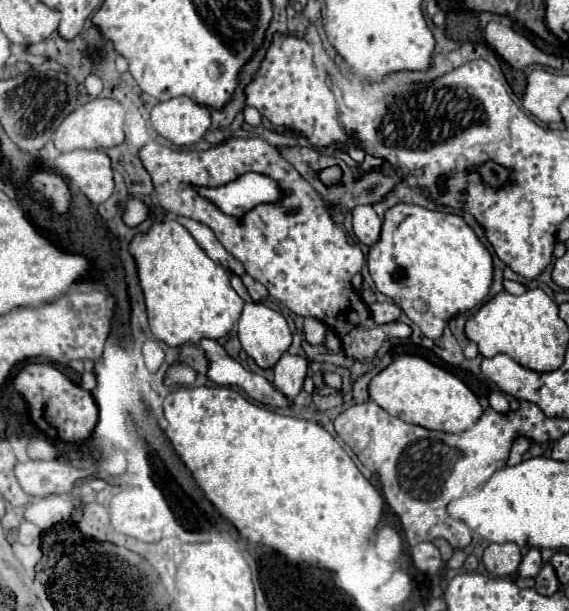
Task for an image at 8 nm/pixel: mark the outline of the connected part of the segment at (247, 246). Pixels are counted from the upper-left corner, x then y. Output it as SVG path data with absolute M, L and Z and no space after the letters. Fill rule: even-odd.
M227 138L223 144L203 152L175 152L169 146L149 142L141 148L139 158L151 176L157 204L165 212L207 224L223 248L245 266L245 272L269 290L269 296L283 302L297 316L313 316L335 330L347 356L371 360L379 346L391 336L411 336L411 328L403 322L383 326L373 324L367 304L351 286L351 278L363 266L361 248L347 242L345 232L323 208L321 196L307 180L299 176L299 172L279 154L279 150L263 138ZM247 172L257 172L275 180L283 198L279 202L257 204L245 216L235 218L223 214L211 200L203 198L195 190L195 186L225 186Z

